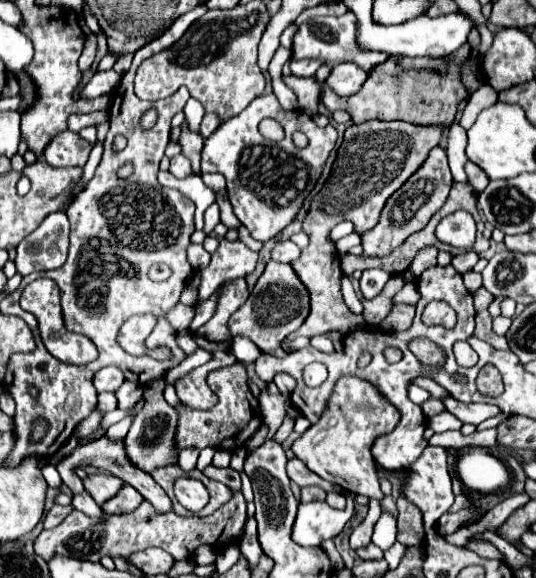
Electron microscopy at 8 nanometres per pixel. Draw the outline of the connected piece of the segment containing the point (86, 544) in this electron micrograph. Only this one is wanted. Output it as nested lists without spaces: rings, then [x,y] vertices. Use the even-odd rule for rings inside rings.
[[[233,495],[233,499],[227,503],[227,511],[221,511],[219,507],[209,519],[211,521],[205,521],[205,517],[183,519],[177,513],[157,513],[149,501],[143,501],[141,507],[129,515],[107,515],[105,521],[87,517],[81,511],[73,511],[55,529],[43,529],[37,535],[33,547],[35,547],[35,553],[43,557],[45,561],[49,561],[57,553],[73,557],[73,559],[99,561],[103,555],[127,557],[147,547],[161,547],[173,559],[179,561],[179,559],[187,559],[187,555],[193,555],[201,543],[209,543],[217,549],[225,549],[237,539],[247,519],[247,503],[243,495]]]

